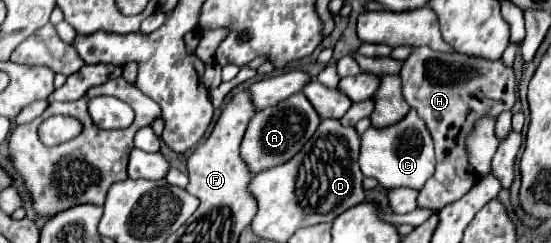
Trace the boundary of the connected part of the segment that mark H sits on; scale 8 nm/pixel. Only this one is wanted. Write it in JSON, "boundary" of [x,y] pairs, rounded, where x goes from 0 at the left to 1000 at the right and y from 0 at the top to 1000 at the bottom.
{"boundary":[[[755,193],[751,218],[733,251],[730,292],[726,292],[726,325],[730,325],[730,391],[733,416],[759,465],[759,481],[773,506],[784,580],[788,580],[788,613],[791,613],[791,712],[773,745],[770,778],[762,778],[759,852],[780,852],[780,860],[802,860],[802,835],[817,835],[828,827],[835,811],[842,811],[860,761],[864,737],[871,737],[868,704],[853,679],[849,654],[849,613],[846,613],[846,580],[853,564],[853,547],[860,539],[864,498],[871,498],[875,481],[904,481],[911,457],[926,457],[936,424],[936,317],[933,317],[933,284],[915,267],[911,243],[878,243],[878,235],[853,235],[846,218],[831,218],[831,210],[817,210],[817,218],[802,218],[802,210],[788,210],[780,193]]]}

